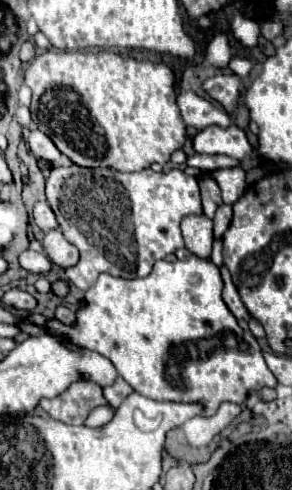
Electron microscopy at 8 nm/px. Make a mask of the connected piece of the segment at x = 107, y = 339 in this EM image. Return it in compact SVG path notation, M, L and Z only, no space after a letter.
M196 256L180 262L158 260L152 272L144 278L114 278L100 274L96 284L86 290L86 306L76 314L74 326L64 326L56 320L46 326L54 334L68 336L76 346L96 350L110 358L118 374L142 396L168 402L202 404L202 416L210 416L222 402L244 406L250 392L262 388L276 388L276 378L268 370L256 338L242 330L222 300L220 270Z

